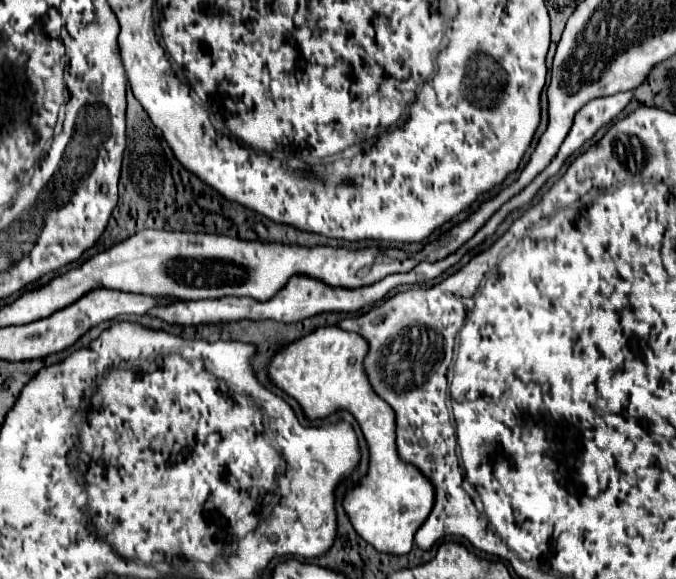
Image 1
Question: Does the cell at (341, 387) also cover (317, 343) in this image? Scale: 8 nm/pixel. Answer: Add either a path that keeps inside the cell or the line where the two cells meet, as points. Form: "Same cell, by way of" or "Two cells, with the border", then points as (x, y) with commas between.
Same cell, by way of (327, 387)

